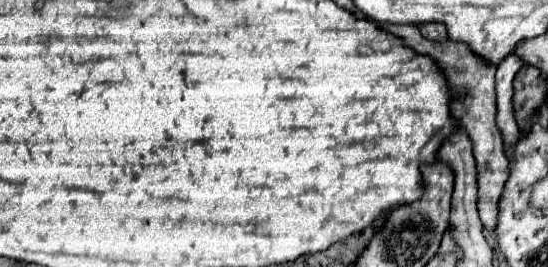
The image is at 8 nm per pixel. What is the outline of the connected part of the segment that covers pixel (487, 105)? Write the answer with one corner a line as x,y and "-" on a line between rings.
382,25
382,29
402,37
404,43
412,47
416,53
432,55
444,69
452,91
460,95
460,99
452,103
452,115
460,119
462,127
466,129
466,133
470,135
474,143
474,157
478,163
478,211
480,211
480,221
484,223
486,235
492,241
492,227
496,227
496,199
500,199
504,179
508,179
508,159
504,155
502,133
496,125
496,91
494,91
496,65
486,63
480,55
472,53
472,49
466,43
452,41
452,39
446,39
444,43
428,41
420,35
416,25

